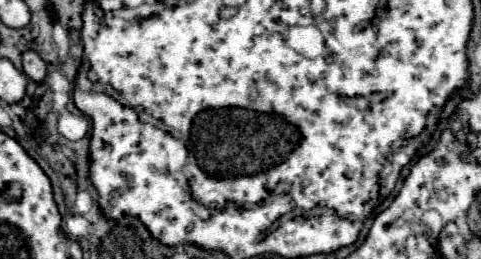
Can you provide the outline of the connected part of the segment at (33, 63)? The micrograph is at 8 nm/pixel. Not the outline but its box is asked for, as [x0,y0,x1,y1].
[23,50,47,82]

